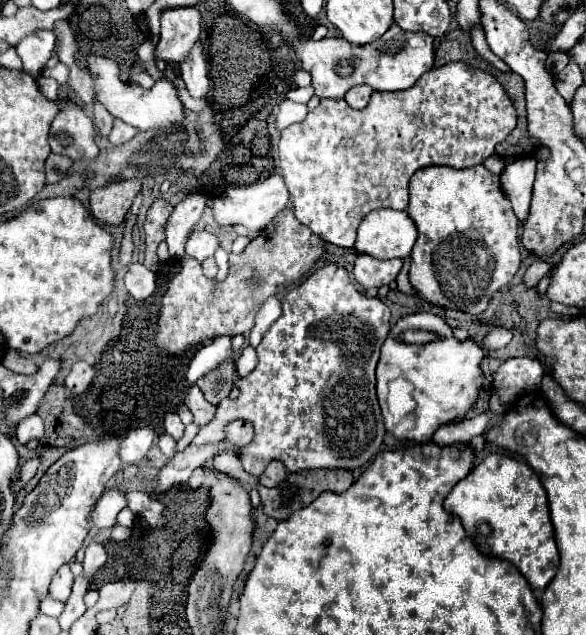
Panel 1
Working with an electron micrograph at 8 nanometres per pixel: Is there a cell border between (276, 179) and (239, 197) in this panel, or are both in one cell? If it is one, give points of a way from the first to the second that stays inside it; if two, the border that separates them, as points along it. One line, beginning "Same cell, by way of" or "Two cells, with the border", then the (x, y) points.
Same cell, by way of (259, 195)

